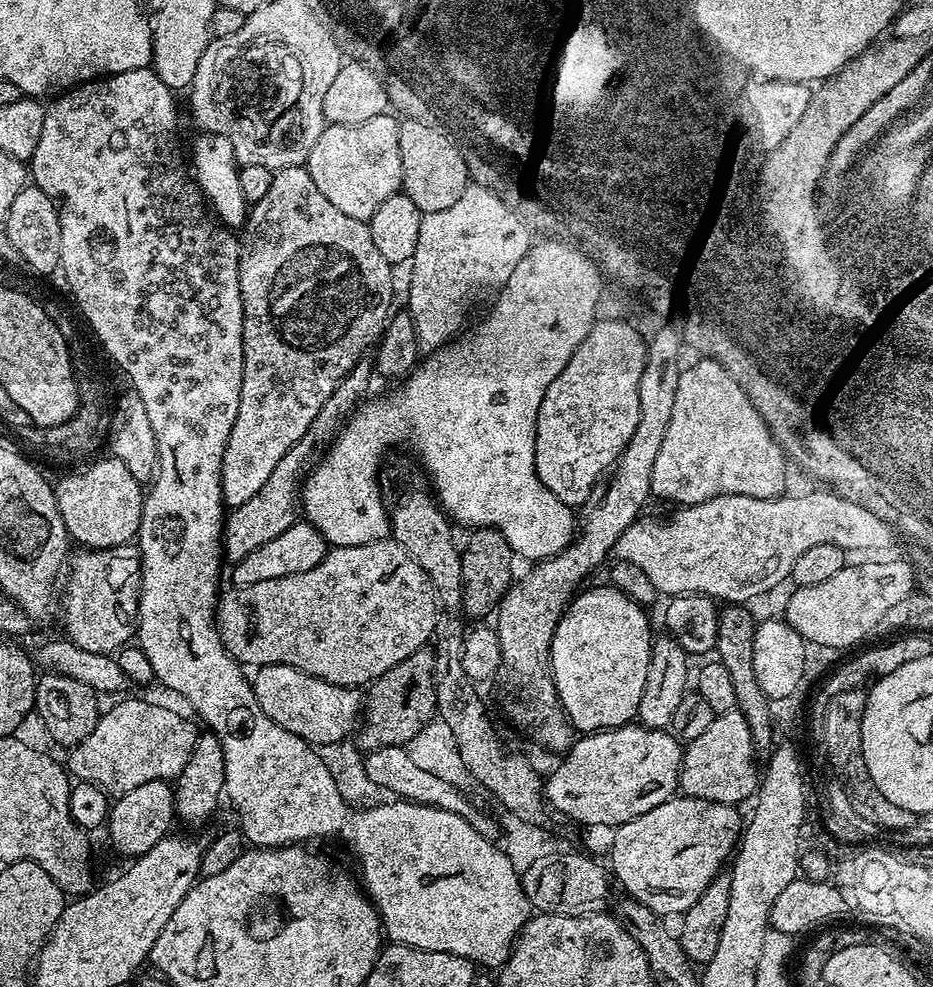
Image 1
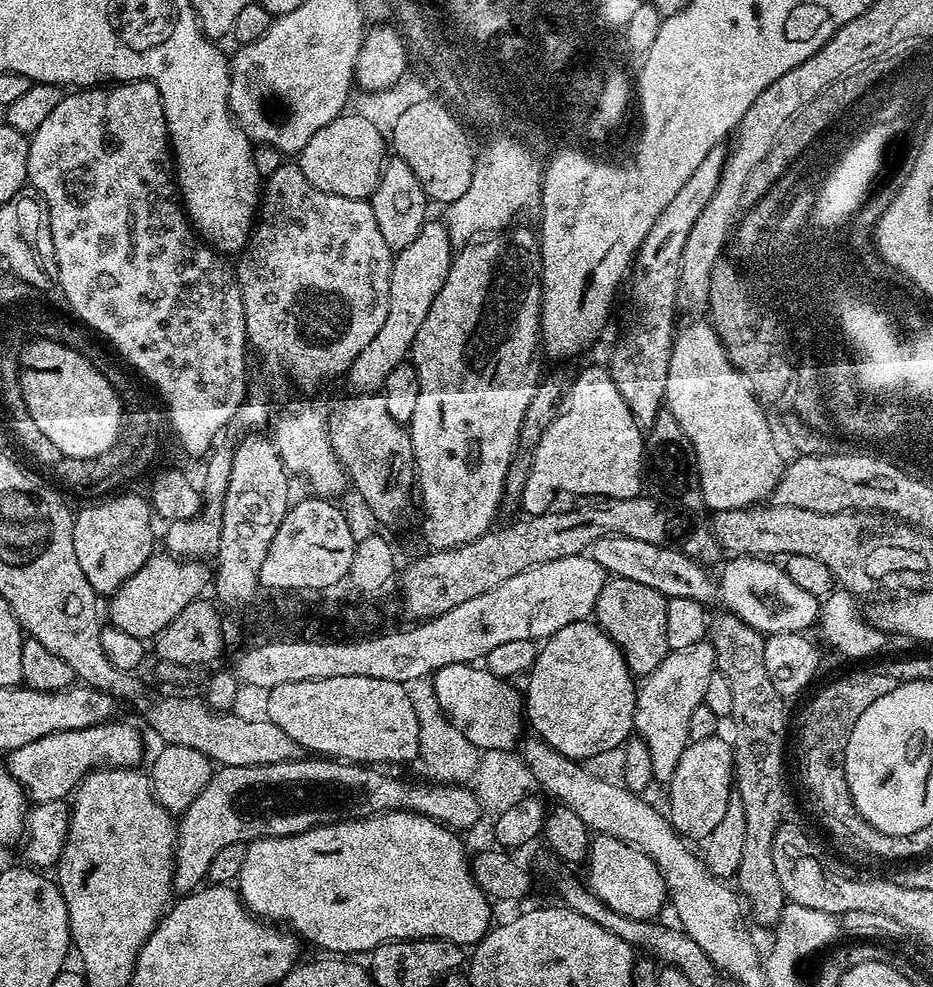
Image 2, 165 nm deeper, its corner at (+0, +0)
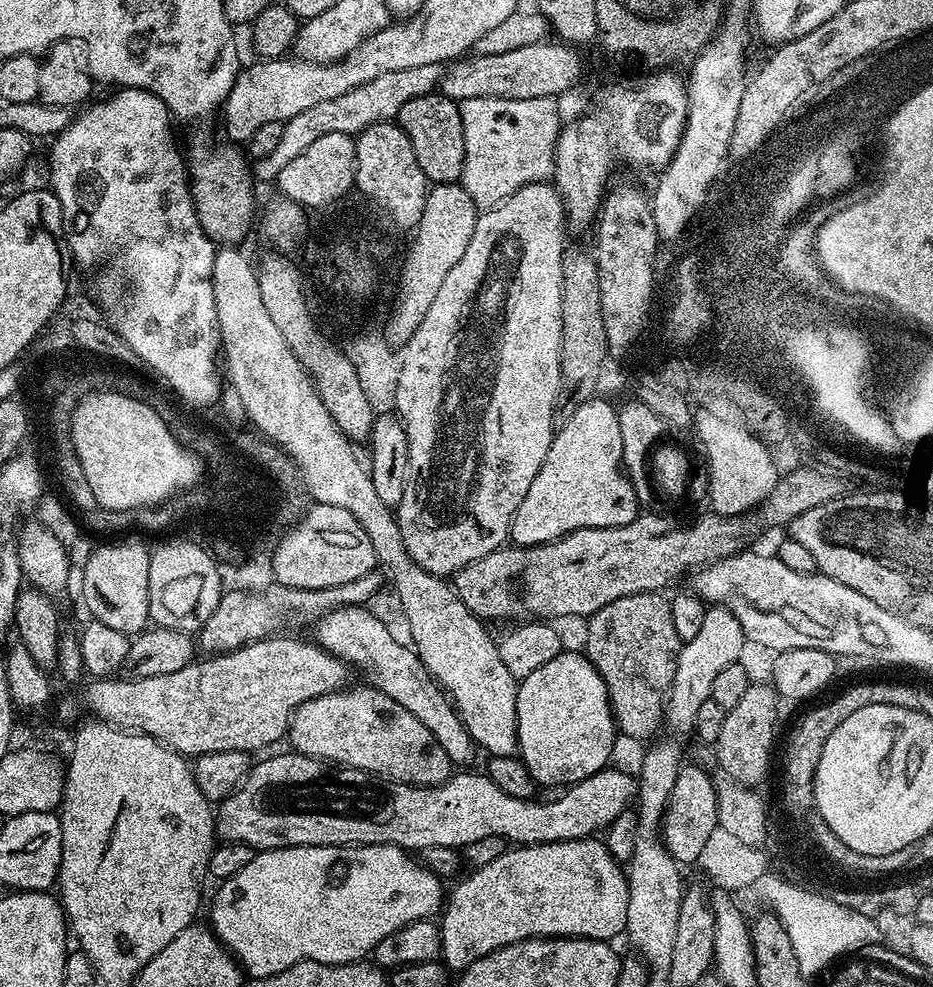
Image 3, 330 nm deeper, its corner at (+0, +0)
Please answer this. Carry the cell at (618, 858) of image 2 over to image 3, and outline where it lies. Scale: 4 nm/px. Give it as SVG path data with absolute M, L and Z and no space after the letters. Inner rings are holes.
M603 839L512 846L494 858L494 862L469 873L464 881L461 879L455 885L457 888L453 890L452 897L449 900L447 897L438 920L442 938L440 954L449 969L469 968L478 962L478 958L486 958L486 954L524 940L577 936L583 940L612 942L619 932L621 935L626 929L628 877L621 861L612 857Z

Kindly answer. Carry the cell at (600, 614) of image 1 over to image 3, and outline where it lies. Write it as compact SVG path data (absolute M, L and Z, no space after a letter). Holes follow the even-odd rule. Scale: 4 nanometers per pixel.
M561 650L516 689L518 753L537 785L571 786L609 767L618 729L602 674L583 651Z

